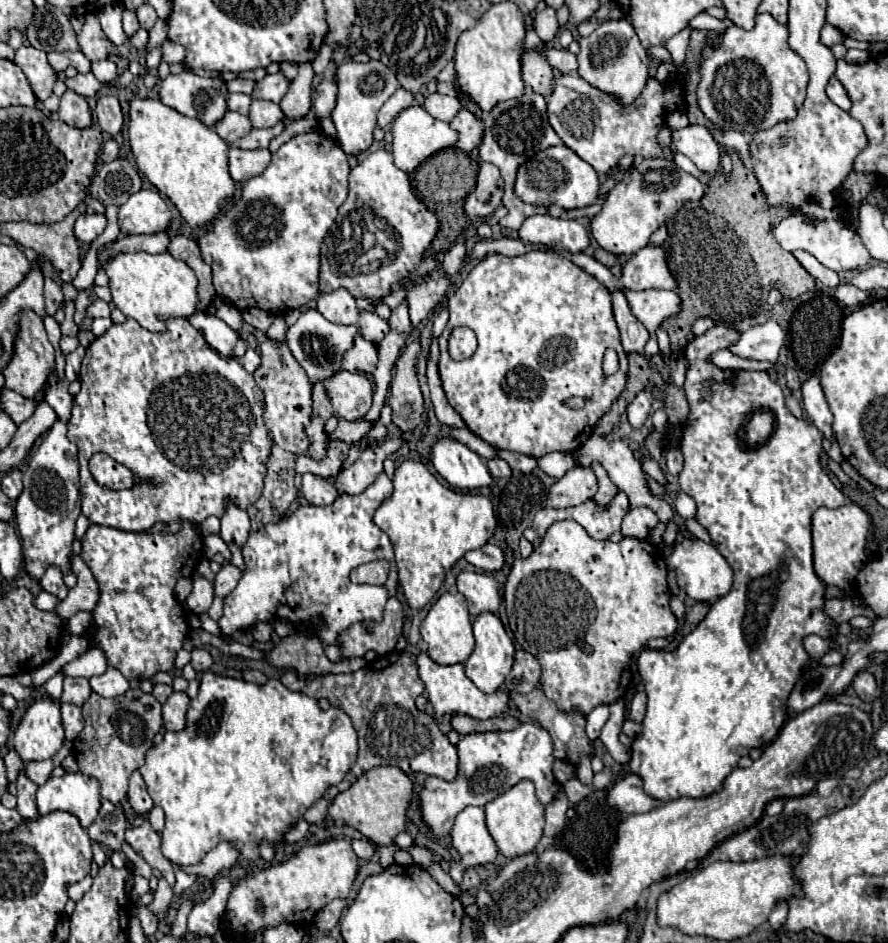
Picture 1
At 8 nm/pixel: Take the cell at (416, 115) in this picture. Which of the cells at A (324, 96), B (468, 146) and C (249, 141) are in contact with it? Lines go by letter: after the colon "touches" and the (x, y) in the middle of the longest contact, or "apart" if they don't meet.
A: apart
B: touches (456, 132)
C: apart

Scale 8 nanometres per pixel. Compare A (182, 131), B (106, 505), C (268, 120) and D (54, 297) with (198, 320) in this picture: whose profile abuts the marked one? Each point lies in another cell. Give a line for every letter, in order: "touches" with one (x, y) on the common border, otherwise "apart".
A: apart
B: touches (208, 343)
C: apart
D: apart

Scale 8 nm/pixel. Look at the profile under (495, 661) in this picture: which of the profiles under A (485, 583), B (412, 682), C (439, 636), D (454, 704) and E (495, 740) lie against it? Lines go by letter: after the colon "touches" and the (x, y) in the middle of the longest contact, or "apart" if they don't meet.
A: touches (484, 613)
B: apart
C: touches (474, 640)
D: touches (476, 685)
E: apart

